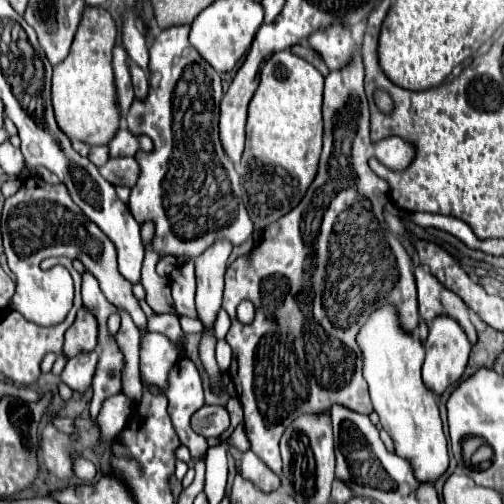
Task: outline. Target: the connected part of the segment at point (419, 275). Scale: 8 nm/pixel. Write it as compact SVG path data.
M421 265L415 267L415 279L417 279L417 291L419 291L419 317L427 325L439 315L453 317L463 327L471 345L475 345L477 331L469 319L469 307L457 295L445 289L425 267Z

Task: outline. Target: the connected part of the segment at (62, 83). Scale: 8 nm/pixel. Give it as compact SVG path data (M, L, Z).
M87 7L81 25L75 33L73 45L65 61L53 67L51 99L57 125L69 139L83 141L87 145L107 145L109 139L119 129L121 113L117 109L113 69L111 69L111 49L115 45L117 27L111 15L97 7Z

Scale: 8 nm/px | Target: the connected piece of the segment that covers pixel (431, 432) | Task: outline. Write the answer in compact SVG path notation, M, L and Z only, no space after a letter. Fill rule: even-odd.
M387 305L367 319L357 335L357 343L363 353L363 377L369 385L375 413L381 417L381 427L393 439L397 455L409 459L417 481L435 483L447 471L449 455L437 401L421 379L425 355L421 341L399 327L395 309Z

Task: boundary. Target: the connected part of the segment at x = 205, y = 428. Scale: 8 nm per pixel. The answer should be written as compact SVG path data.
M203 405L201 411L193 415L191 427L205 439L219 437L229 429L229 413L223 405Z

